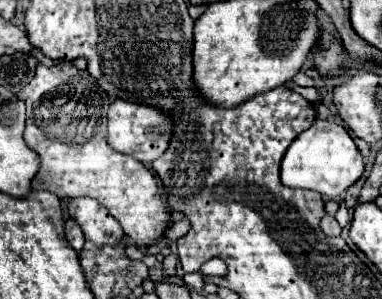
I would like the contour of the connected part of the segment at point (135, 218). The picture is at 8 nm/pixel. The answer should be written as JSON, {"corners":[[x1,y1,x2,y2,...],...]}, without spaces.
{"corners":[[68,62,62,66,44,66,38,64,36,76,30,80,28,86,22,88,18,98,26,104,26,134,24,142,40,156,40,170,32,180,34,190,50,190,58,194,62,200,64,196,90,196,96,198,102,206,110,210,110,214,120,222,124,234,136,246,150,246,158,242,170,222,170,214,166,212,162,198,158,194,158,184,152,172,138,160,124,156,112,150,106,142,106,112,108,112,108,94,98,86,98,82,86,72,76,70]]}

